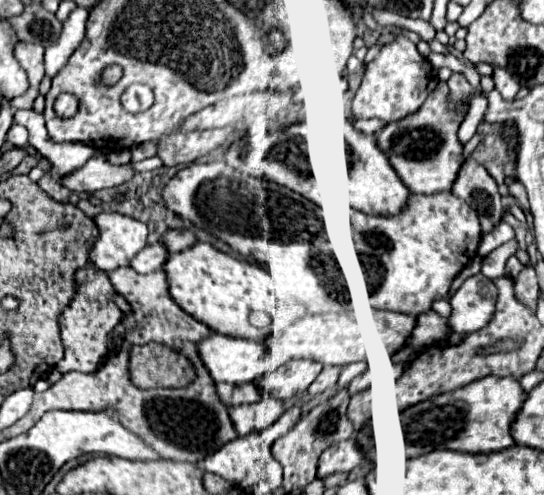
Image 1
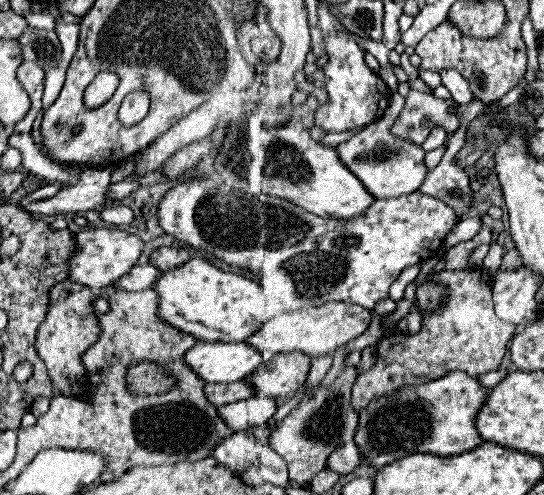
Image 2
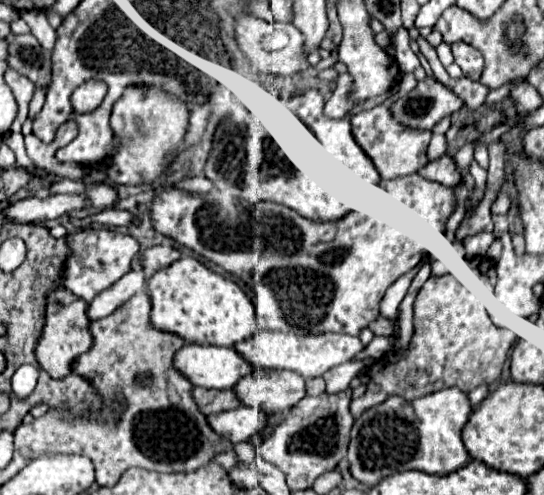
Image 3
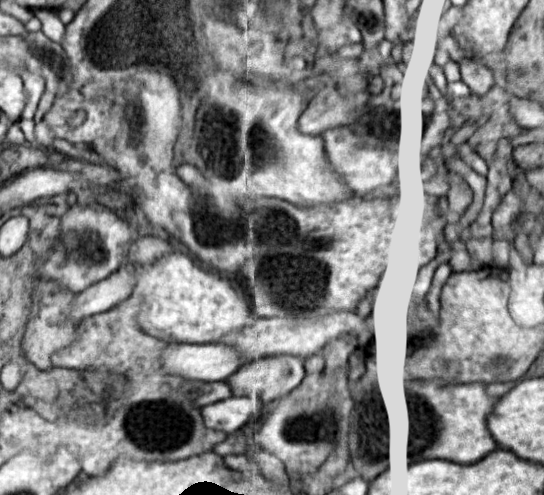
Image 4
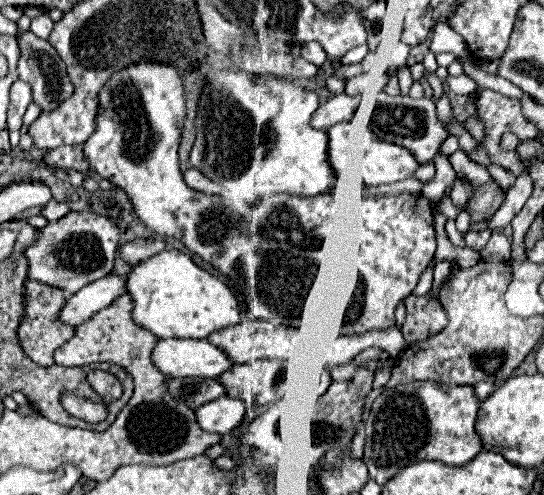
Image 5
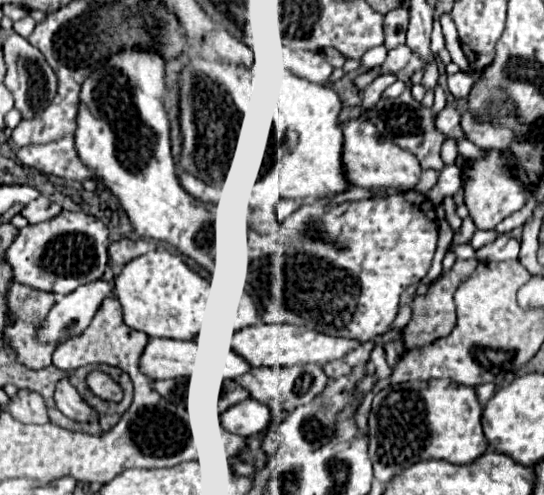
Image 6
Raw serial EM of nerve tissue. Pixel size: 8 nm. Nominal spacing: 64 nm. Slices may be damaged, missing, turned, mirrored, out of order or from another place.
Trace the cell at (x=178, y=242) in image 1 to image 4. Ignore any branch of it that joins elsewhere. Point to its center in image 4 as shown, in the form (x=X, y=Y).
(x=146, y=249)

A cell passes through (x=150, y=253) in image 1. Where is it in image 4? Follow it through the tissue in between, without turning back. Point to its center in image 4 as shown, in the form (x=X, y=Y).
(x=105, y=297)

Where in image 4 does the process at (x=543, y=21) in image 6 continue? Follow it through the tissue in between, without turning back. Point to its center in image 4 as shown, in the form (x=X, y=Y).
(x=527, y=67)

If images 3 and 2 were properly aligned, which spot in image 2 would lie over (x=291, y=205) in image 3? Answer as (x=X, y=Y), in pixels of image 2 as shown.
(x=296, y=202)

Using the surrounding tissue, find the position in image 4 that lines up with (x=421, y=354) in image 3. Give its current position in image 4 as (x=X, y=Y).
(x=448, y=345)

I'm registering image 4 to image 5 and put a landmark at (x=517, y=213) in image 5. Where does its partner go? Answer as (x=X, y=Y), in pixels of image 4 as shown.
(x=516, y=217)

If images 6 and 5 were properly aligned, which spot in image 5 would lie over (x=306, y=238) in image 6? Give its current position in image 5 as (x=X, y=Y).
(x=278, y=235)

